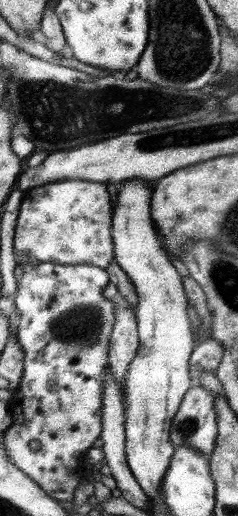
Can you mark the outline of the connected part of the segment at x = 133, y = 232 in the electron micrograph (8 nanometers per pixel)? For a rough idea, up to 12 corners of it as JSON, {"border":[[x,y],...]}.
{"border":[[124,180],[114,261],[138,304],[126,458],[159,499],[173,416],[195,384],[181,275],[161,248],[152,189]]}

